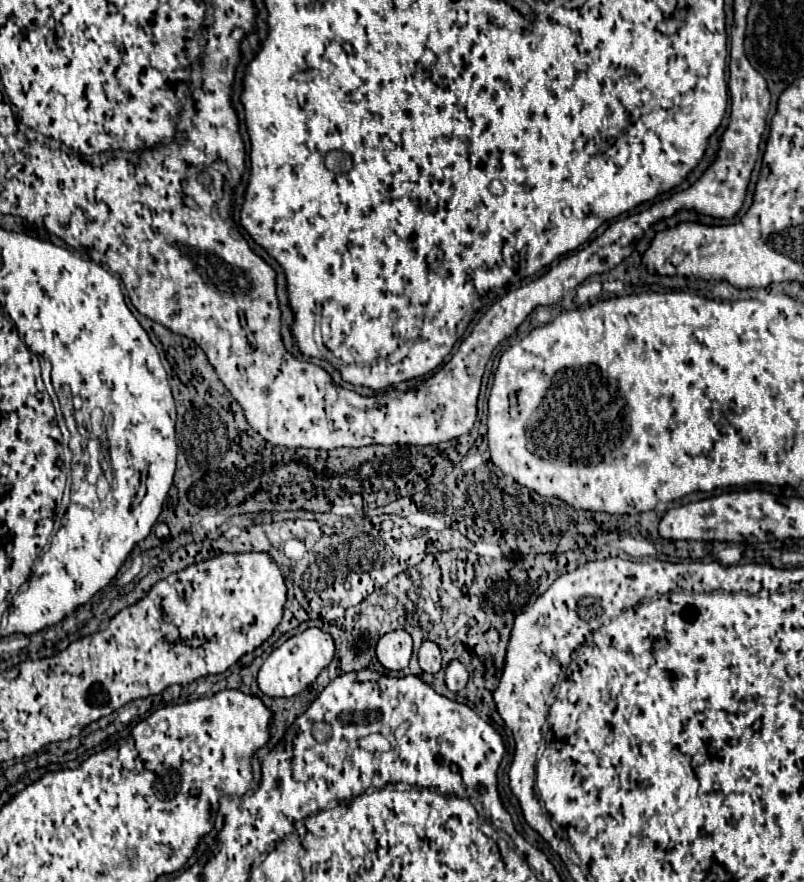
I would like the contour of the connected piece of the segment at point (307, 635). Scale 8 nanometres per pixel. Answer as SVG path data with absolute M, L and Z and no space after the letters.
M306 628L304 632L288 638L266 658L266 662L258 672L258 686L266 696L272 698L296 696L318 678L318 674L332 662L332 658L334 658L332 636L320 628Z

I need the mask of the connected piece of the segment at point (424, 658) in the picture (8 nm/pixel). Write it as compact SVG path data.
M424 642L420 646L420 652L418 652L418 660L420 660L420 666L424 672L428 674L436 674L440 668L442 668L442 654L440 654L440 648L436 642Z

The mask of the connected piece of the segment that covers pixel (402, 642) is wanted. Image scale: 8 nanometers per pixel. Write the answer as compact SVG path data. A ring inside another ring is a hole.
M394 630L378 640L376 656L386 670L402 670L412 656L412 638L406 630Z

